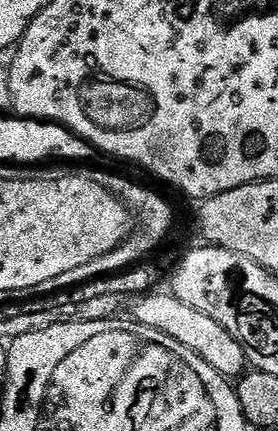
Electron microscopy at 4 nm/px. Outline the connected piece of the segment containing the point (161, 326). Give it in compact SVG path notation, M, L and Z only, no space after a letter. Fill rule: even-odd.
M163 289L140 295L134 300L134 303L133 318L136 323L149 325L149 329L157 329L157 333L165 333L169 337L173 337L173 341L181 341L181 345L185 345L185 349L197 353L197 357L201 357L201 361L209 361L209 365L213 365L213 369L217 369L217 373L228 377L239 377L248 370L247 354L239 340L213 317L201 313L201 309L193 309L193 305L185 305L181 301L177 301L175 295Z

